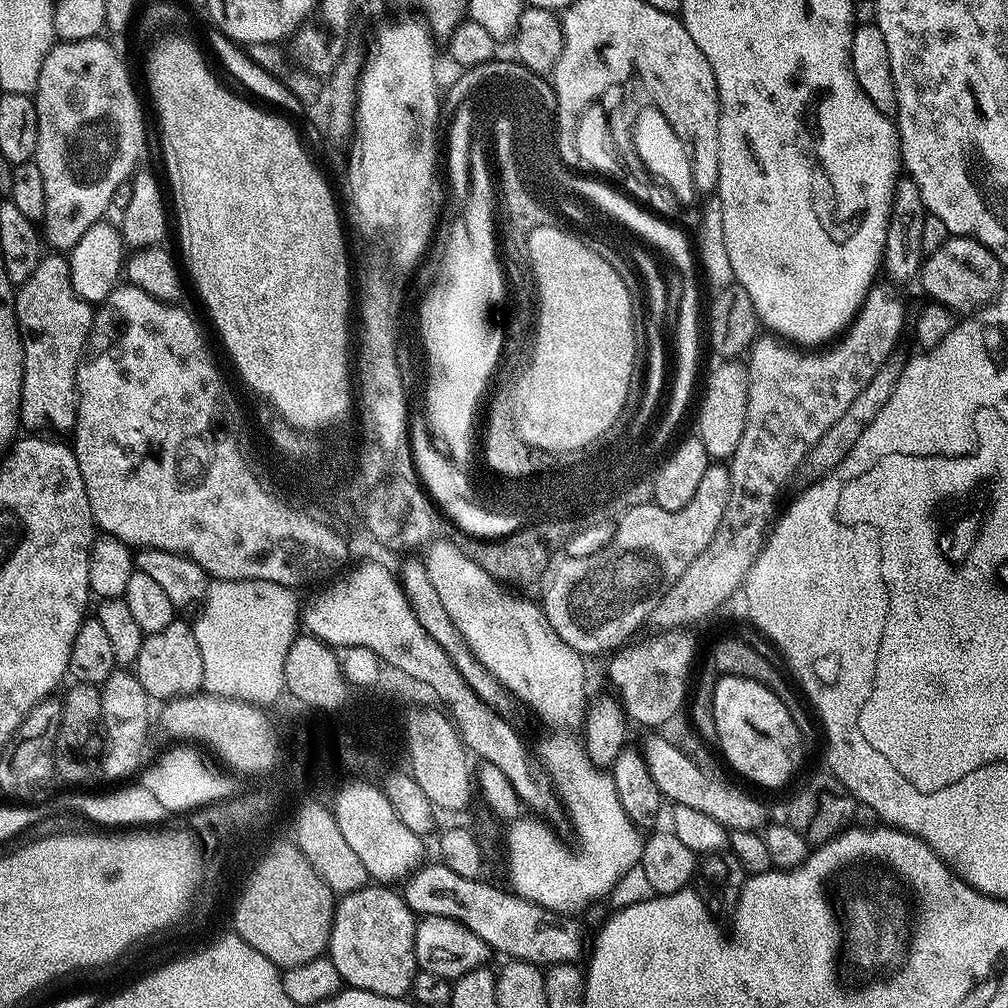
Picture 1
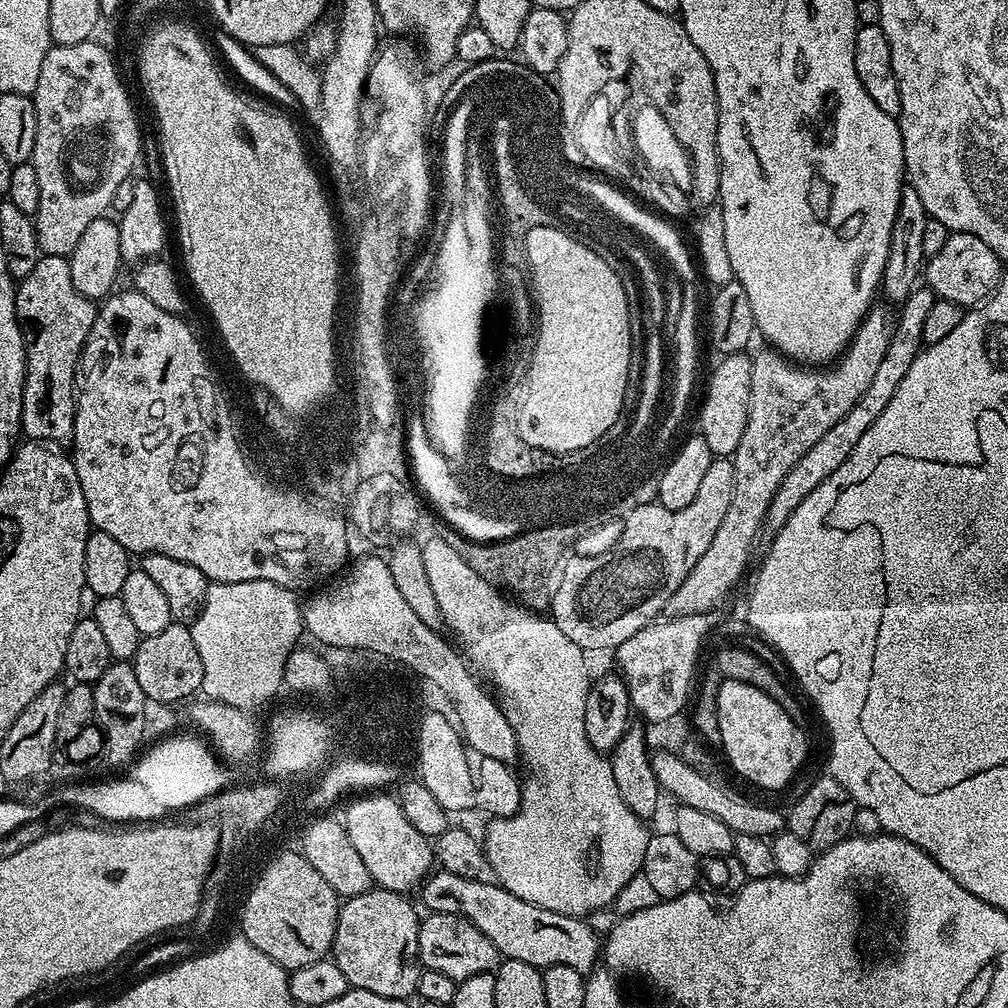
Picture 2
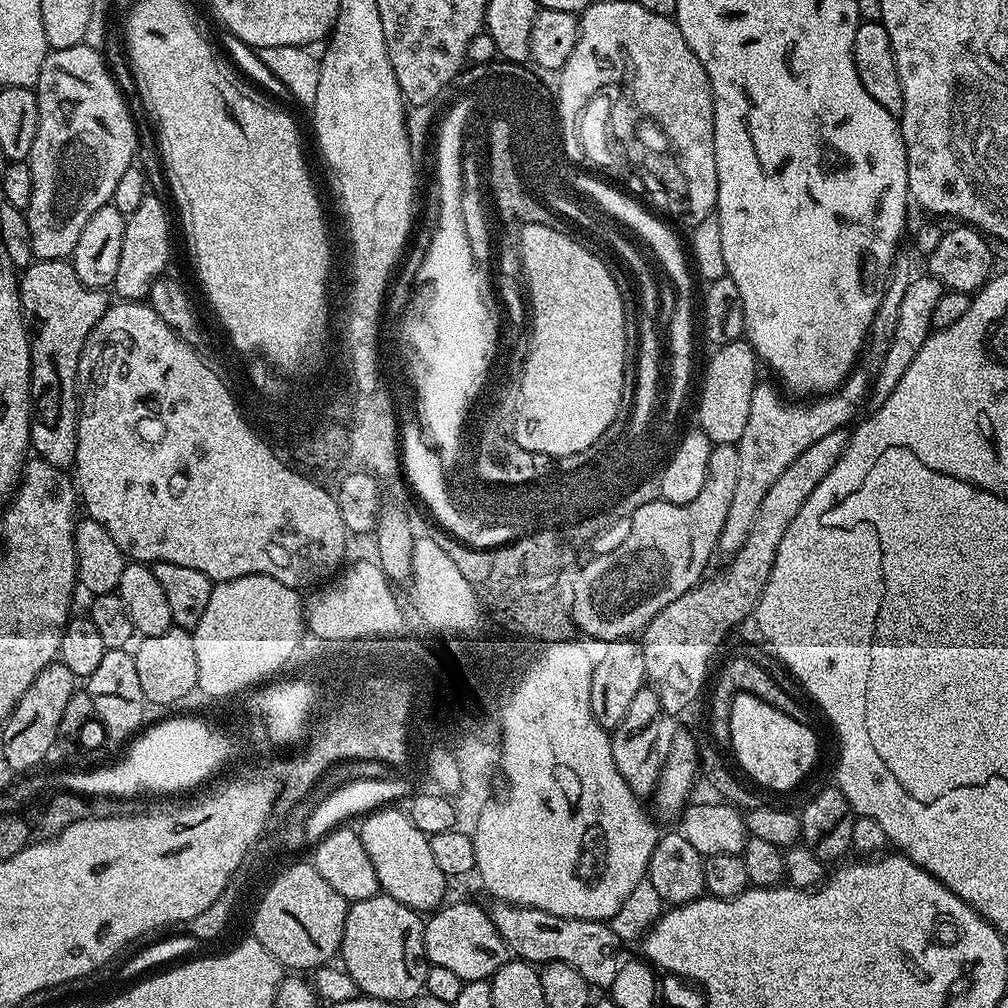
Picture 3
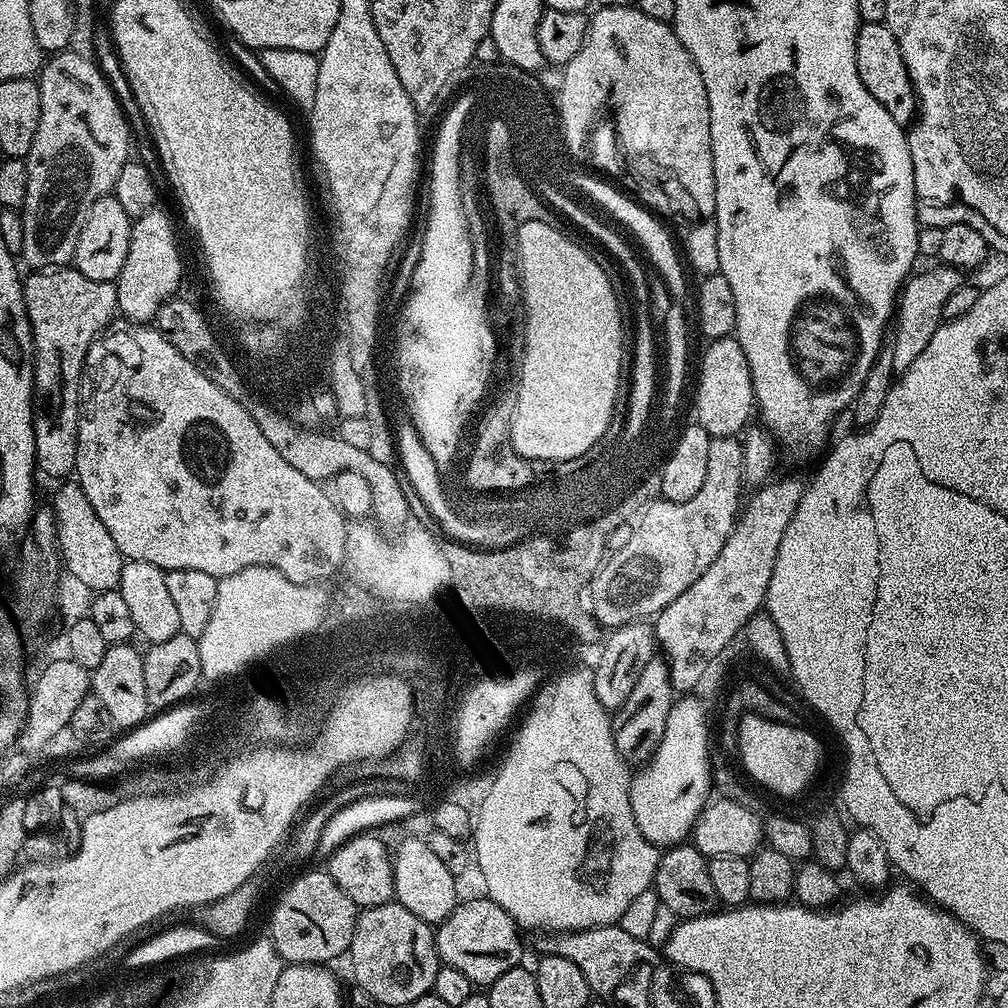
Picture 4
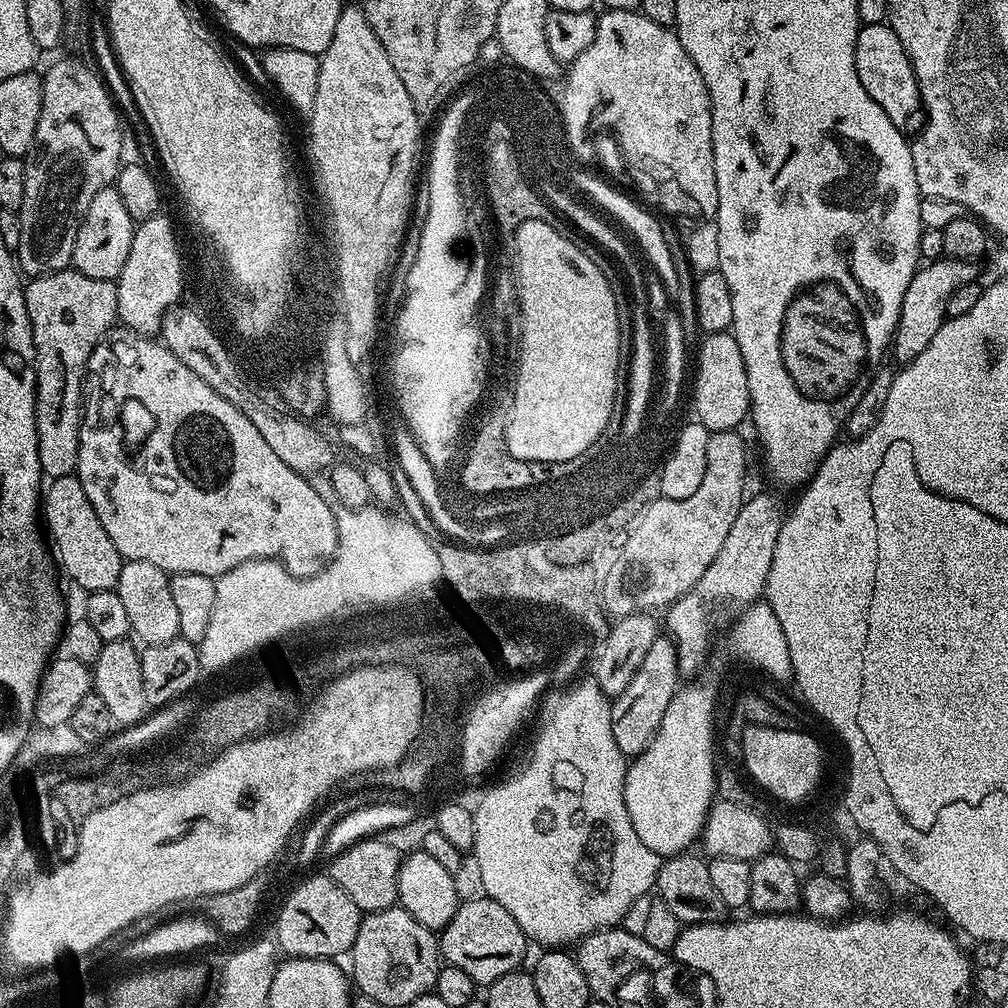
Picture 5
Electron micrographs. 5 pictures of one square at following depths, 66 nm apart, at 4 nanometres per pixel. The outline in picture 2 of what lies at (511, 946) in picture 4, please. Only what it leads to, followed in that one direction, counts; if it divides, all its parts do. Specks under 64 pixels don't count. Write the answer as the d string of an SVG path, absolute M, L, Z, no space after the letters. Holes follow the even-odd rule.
M434 912L421 919L418 930L418 954L424 968L438 970L457 982L474 974L492 972L502 960L494 942L490 942L490 938L486 938L486 934L478 930L478 926L471 924L465 916L445 912Z

